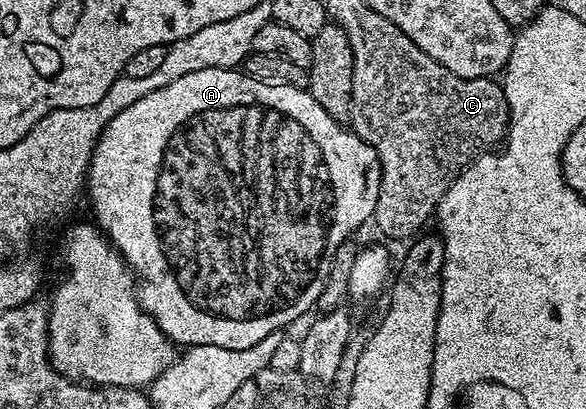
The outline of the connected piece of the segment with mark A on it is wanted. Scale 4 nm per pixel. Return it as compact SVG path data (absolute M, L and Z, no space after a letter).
M200 68L200 72L188 72L188 76L180 76L180 80L172 80L164 88L156 88L156 92L148 92L148 96L136 100L136 104L128 104L124 112L120 112L104 128L104 132L98 138L98 143L94 146L94 151L90 157L90 169L88 171L88 190L90 186L90 206L94 209L93 221L99 230L110 239L110 245L122 255L126 265L130 267L138 283L136 293L138 303L142 305L143 310L152 316L155 324L161 328L166 337L179 347L187 348L196 345L215 345L219 348L242 349L251 348L252 344L257 344L264 336L277 330L285 331L289 322L297 320L301 314L306 314L311 309L315 309L320 292L328 280L328 268L336 256L336 248L340 243L347 241L351 237L350 229L353 226L362 226L365 222L371 221L374 213L374 195L380 192L380 180L382 179L382 169L380 160L376 152L367 146L360 136L356 136L349 129L342 130L343 123L339 119L328 116L320 104L310 95L309 89L301 90L295 86L279 86L273 82L265 81L261 78L253 78L252 75L243 72L241 69L225 70L224 68Z

